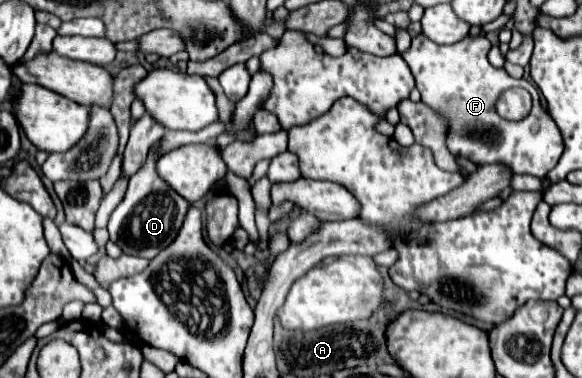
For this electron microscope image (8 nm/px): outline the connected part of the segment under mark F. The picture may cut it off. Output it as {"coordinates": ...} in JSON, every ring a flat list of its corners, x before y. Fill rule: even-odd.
{"coordinates":[[426,34,412,38,410,48,400,54,410,66,422,102,438,110,448,124,446,146,456,156,464,156,474,164,502,162,516,174,530,174,544,178,560,160,564,142,556,122,542,110,538,90,528,80,508,76,504,68,494,68,488,60,492,44,484,35,466,36,464,40,442,46,432,42],[508,88,526,88,532,94,532,110,526,118,512,122,500,118,496,112,498,96]]}

